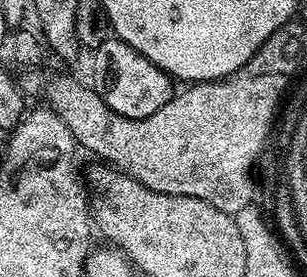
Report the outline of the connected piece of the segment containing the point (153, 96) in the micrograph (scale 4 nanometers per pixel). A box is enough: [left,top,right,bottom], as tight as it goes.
[93,37,176,119]

